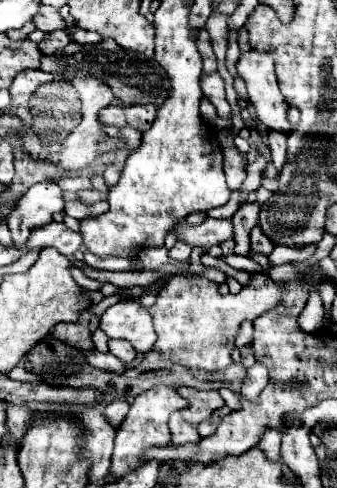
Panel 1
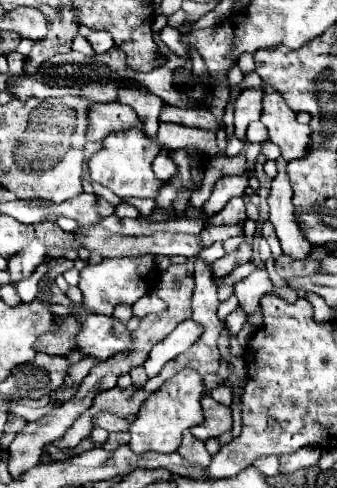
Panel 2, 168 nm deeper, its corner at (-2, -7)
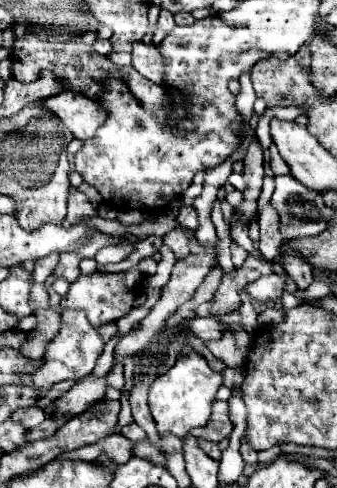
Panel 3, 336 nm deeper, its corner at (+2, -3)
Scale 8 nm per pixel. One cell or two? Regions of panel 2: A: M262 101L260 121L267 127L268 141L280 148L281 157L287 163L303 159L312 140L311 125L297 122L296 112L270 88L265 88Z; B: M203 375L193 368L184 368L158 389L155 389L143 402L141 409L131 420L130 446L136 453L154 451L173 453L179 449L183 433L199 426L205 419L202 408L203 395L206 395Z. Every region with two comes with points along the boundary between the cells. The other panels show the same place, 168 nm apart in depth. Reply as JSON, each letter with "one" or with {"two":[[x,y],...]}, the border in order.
{"A":"one","B":"one"}

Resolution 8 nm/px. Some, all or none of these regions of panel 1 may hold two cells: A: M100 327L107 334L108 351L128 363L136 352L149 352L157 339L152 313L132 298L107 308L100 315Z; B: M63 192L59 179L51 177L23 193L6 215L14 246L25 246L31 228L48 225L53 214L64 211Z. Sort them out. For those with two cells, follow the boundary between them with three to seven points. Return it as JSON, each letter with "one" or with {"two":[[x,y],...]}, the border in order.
{"A":{"two":[[108,340],[111,338],[123,338],[136,351]]},"B":"one"}

